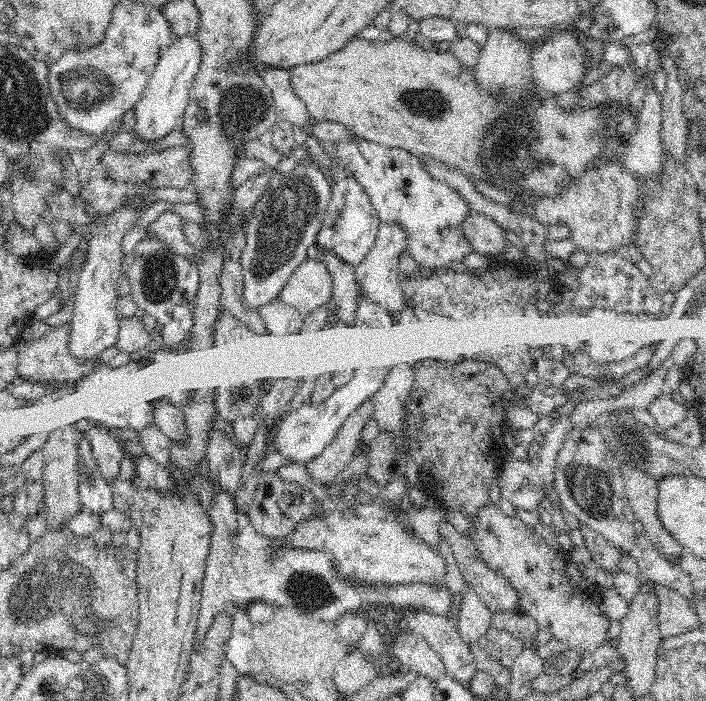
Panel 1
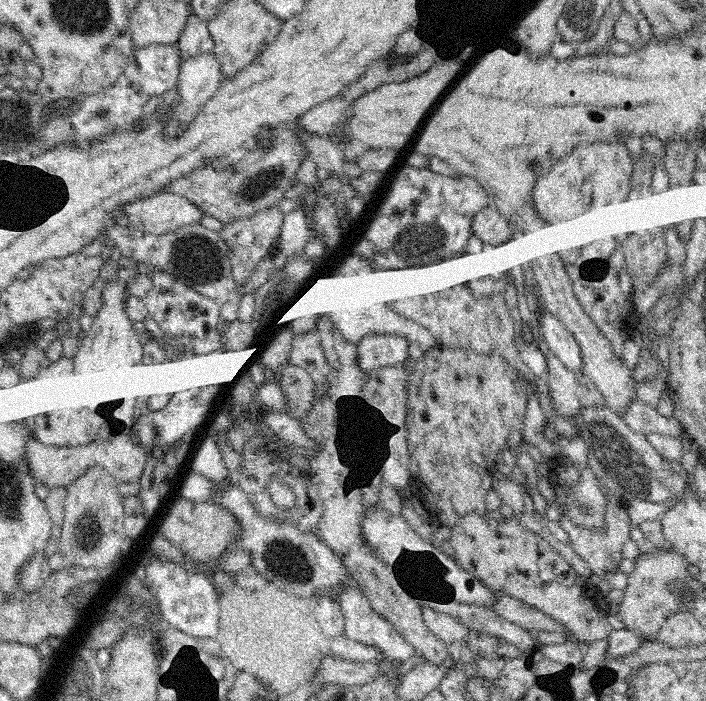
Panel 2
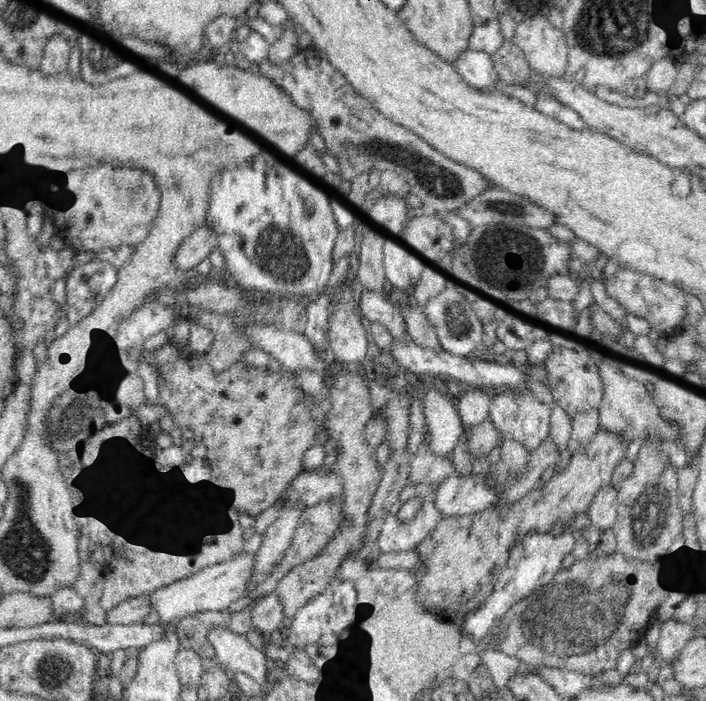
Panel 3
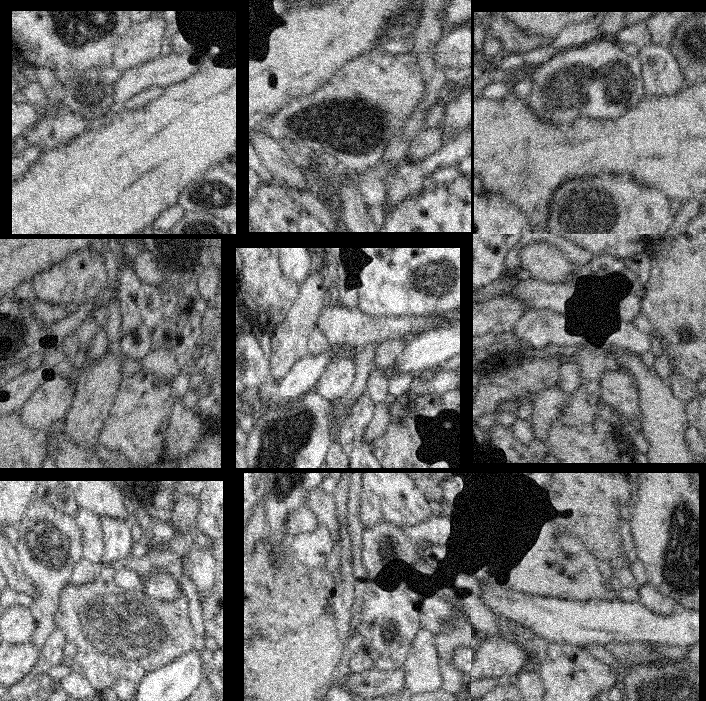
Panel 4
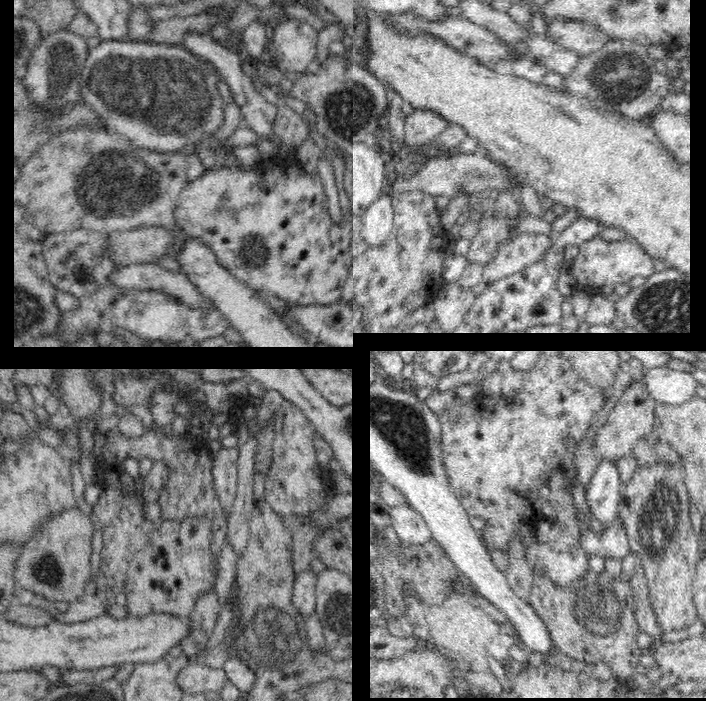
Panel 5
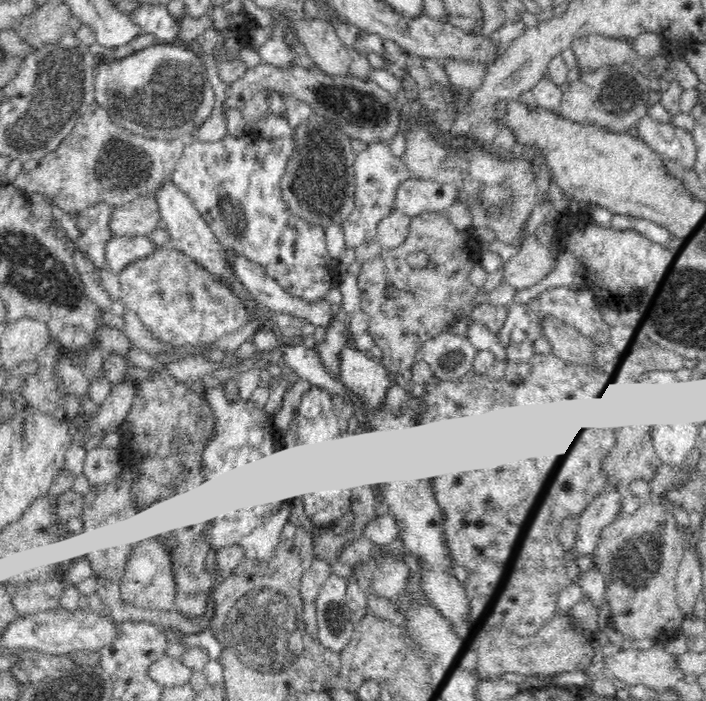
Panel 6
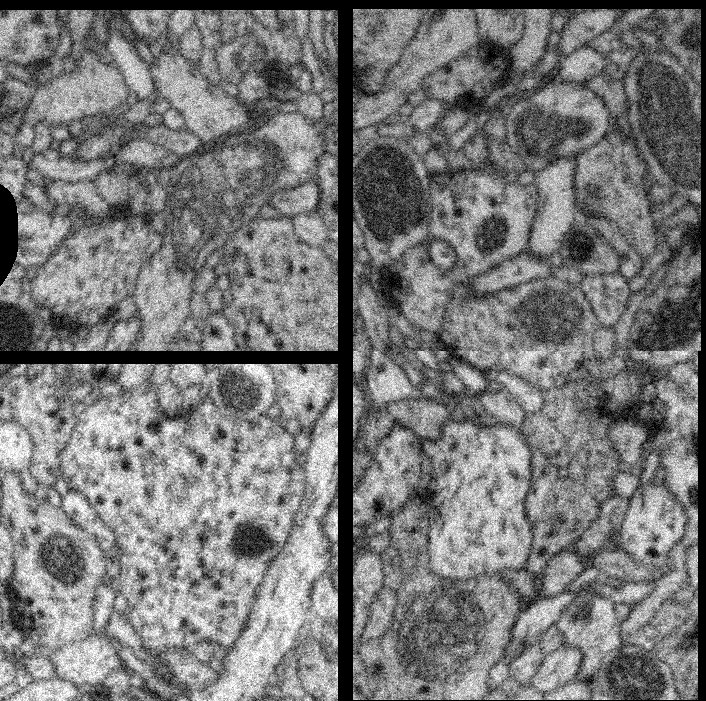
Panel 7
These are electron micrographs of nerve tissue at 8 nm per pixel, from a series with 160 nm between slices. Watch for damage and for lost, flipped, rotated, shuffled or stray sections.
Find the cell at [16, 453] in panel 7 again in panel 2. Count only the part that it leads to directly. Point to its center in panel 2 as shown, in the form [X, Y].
[112, 348]

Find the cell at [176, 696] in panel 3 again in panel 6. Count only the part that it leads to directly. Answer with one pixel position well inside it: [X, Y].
[125, 661]

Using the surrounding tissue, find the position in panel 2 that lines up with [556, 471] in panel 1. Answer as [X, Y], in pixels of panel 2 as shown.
[547, 488]

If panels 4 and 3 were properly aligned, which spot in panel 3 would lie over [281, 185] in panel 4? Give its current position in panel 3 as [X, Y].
[410, 209]

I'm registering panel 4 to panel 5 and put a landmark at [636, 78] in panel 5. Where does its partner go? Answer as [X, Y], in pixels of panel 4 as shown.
[80, 101]

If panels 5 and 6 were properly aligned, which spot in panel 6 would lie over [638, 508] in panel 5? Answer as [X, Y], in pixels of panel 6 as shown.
[625, 544]

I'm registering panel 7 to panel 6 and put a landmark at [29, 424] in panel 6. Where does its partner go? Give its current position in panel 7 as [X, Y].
[683, 443]

